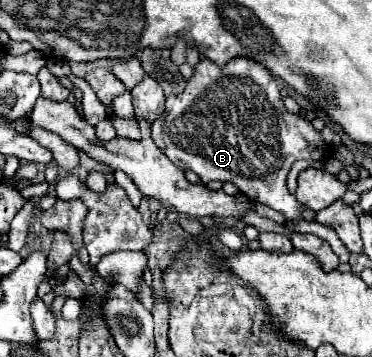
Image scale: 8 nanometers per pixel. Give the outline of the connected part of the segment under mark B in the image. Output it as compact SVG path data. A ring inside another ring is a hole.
M234 57L226 67L200 59L184 93L168 97L166 119L168 123L164 117L154 121L152 137L182 171L194 171L202 183L234 183L250 201L268 205L286 219L314 221L316 213L304 209L286 189L286 175L294 161L326 159L328 145L306 117L286 111L278 83L264 65L246 57ZM266 147L274 155L264 155Z

